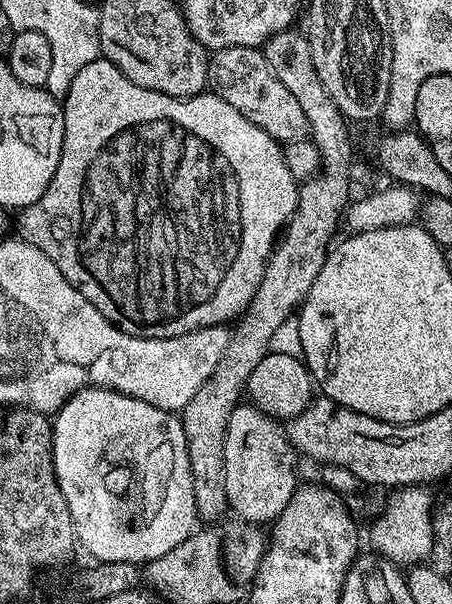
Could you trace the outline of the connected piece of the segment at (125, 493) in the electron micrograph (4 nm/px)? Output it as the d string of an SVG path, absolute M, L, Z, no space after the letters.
M86 387L74 393L66 401L61 409L57 410L51 421L51 432L53 435L53 466L59 487L71 507L73 525L77 528L77 539L80 548L86 549L91 556L97 557L98 562L106 561L132 561L134 563L148 563L167 555L173 548L183 543L187 536L185 521L198 520L199 514L195 503L195 487L193 486L193 471L191 455L185 427L180 416L168 409L161 409L158 405L144 401L142 397L132 397L127 393L120 393L114 389L104 387Z

